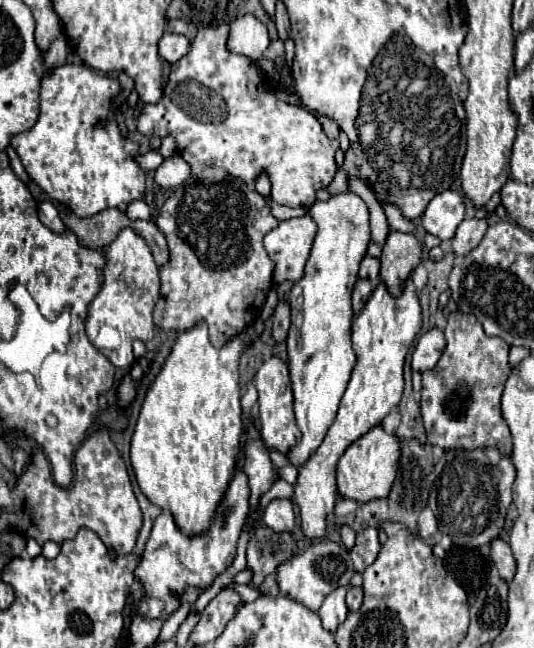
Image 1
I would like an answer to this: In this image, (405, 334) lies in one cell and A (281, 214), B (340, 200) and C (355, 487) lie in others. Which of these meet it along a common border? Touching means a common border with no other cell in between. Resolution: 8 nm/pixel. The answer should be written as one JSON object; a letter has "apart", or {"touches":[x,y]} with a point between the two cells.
{"A":"apart","B":{"touches":[336,412]},"C":{"touches":[344,452]}}

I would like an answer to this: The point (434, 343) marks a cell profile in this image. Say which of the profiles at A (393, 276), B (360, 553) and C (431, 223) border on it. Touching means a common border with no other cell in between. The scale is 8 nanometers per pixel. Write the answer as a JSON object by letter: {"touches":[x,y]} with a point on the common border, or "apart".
{"A":"apart","B":"apart","C":"apart"}

